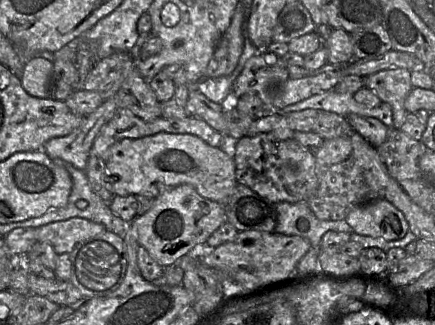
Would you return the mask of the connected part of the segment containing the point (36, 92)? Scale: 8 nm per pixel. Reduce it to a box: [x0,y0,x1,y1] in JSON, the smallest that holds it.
[20,56,53,98]

